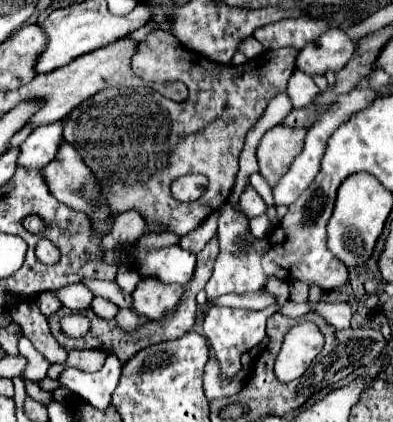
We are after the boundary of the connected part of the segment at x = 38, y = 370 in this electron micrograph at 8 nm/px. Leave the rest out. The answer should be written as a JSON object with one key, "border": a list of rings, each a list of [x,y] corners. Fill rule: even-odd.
{"border":[[[26,337],[20,339],[18,349],[20,349],[20,355],[24,355],[26,361],[28,361],[26,367],[24,367],[22,377],[32,379],[32,381],[36,381],[36,383],[38,383],[40,379],[44,379],[44,377],[46,377],[46,371],[48,371],[48,367],[50,367],[50,363],[44,359],[44,355],[40,355]]]}

